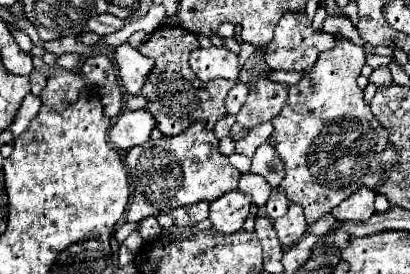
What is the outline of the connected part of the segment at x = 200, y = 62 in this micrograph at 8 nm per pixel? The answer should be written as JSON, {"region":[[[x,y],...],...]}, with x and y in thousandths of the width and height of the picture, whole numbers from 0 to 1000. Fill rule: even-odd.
{"region":[[[510,172],[510,179],[471,186],[461,237],[490,296],[510,296],[529,281],[583,288],[583,215],[568,186],[549,172]]]}

